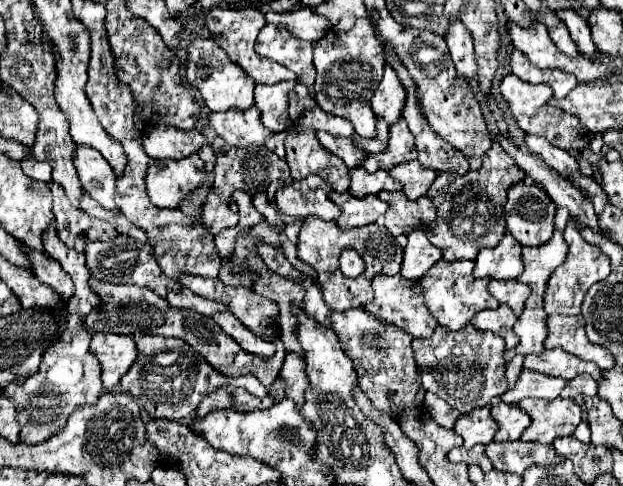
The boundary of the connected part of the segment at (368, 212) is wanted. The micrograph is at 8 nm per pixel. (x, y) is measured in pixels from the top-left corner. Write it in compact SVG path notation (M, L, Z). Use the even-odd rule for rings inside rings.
M330 192L330 200L342 208L342 214L336 222L344 230L372 222L382 224L388 210L388 204L372 194L364 198L354 198L350 192Z

